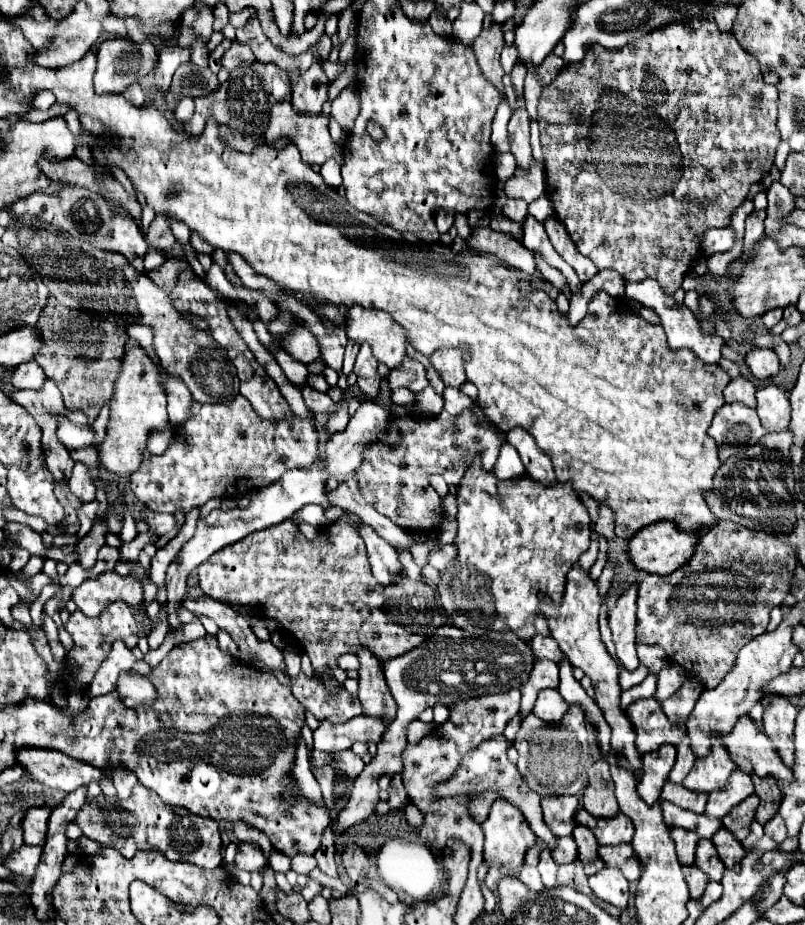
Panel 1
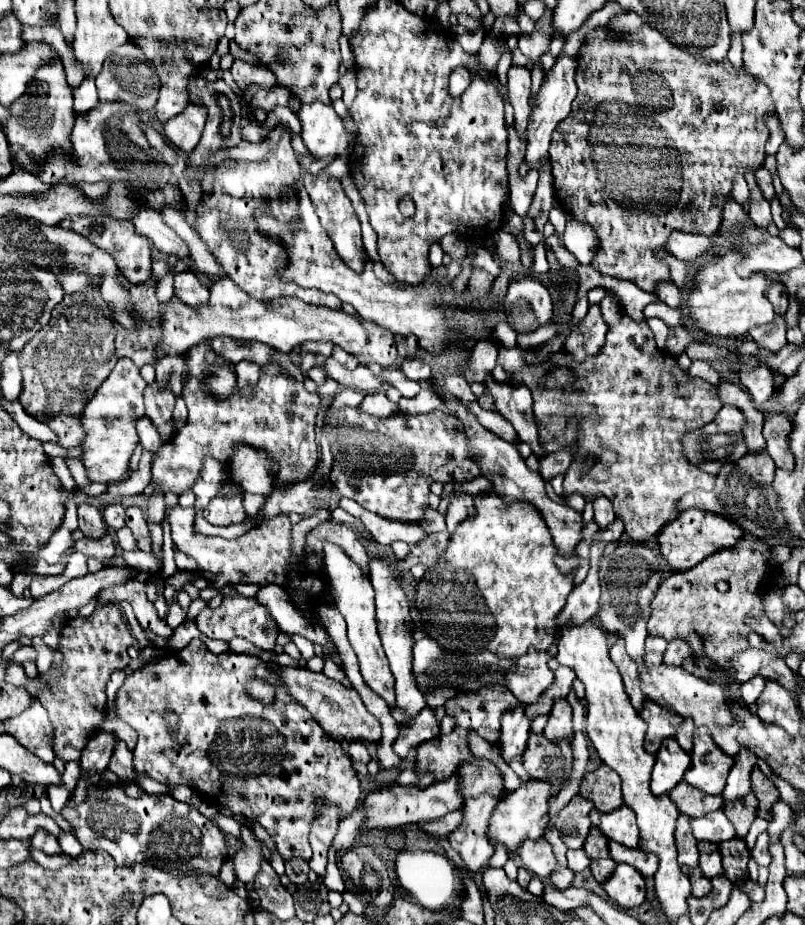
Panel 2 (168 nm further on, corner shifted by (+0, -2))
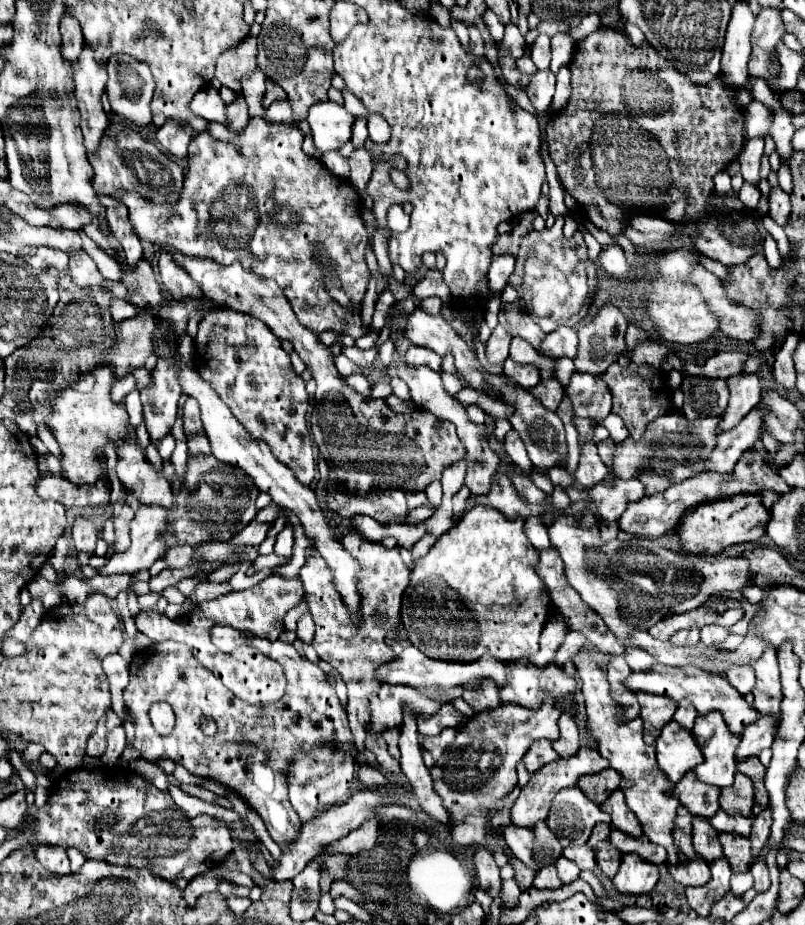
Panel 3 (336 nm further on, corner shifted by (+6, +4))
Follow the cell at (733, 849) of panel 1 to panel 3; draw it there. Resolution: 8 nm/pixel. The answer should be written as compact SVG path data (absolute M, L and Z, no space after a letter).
M720 833L720 843L724 847L724 857L730 863L730 869L734 873L744 873L750 867L752 861L752 849L750 839L732 835L732 833Z

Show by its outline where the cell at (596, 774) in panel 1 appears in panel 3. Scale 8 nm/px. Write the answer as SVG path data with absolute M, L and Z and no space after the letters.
M604 769L600 773L582 777L578 787L584 791L584 795L588 799L602 805L610 797L610 793L620 787L620 773L614 769Z

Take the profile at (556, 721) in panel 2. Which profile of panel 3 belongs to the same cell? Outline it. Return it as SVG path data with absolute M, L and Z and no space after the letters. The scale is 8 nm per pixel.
M564 713L560 717L560 739L552 743L554 751L562 757L562 759L570 759L574 753L578 753L580 749L580 739L578 739L578 727L574 723L574 719Z

